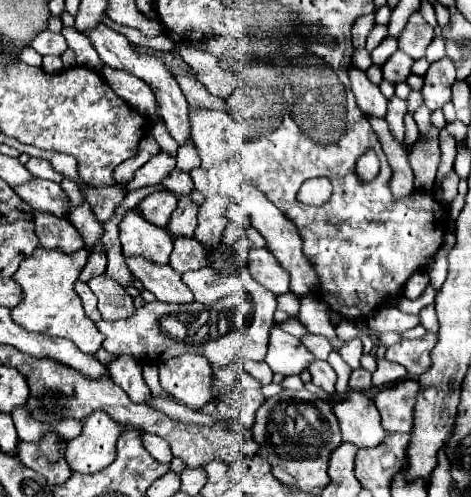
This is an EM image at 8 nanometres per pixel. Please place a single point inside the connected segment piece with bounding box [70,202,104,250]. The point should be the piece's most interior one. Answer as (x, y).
(83, 218)

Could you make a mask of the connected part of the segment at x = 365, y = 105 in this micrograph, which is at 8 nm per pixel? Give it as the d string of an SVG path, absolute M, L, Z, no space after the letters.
M350 68L350 82L352 82L352 92L356 96L356 104L362 110L364 116L374 116L374 118L384 118L386 116L386 98L382 96L380 88L372 84L364 72Z

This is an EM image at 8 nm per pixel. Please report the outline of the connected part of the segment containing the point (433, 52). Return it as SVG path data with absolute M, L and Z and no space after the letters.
M434 38L432 40L432 44L428 46L428 50L426 50L426 58L430 60L430 62L436 62L438 58L444 58L446 56L446 52L444 52L444 40L442 38Z

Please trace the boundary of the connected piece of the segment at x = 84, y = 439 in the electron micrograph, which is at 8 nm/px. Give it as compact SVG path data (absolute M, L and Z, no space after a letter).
M94 412L84 420L80 436L66 442L66 462L74 472L92 474L116 460L116 442L118 442L118 424L106 412Z

